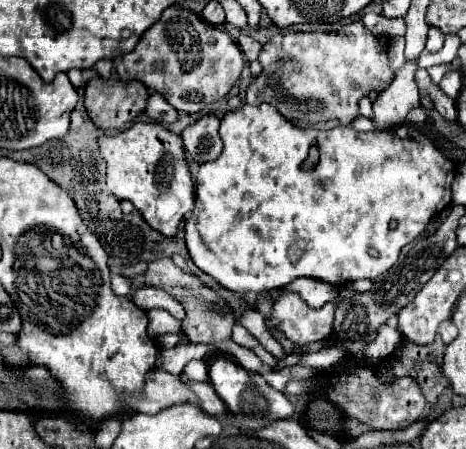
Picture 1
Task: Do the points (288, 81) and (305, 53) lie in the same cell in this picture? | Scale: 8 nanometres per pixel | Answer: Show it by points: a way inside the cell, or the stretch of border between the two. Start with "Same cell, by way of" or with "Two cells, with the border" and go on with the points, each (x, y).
Same cell, by way of (301, 78)

